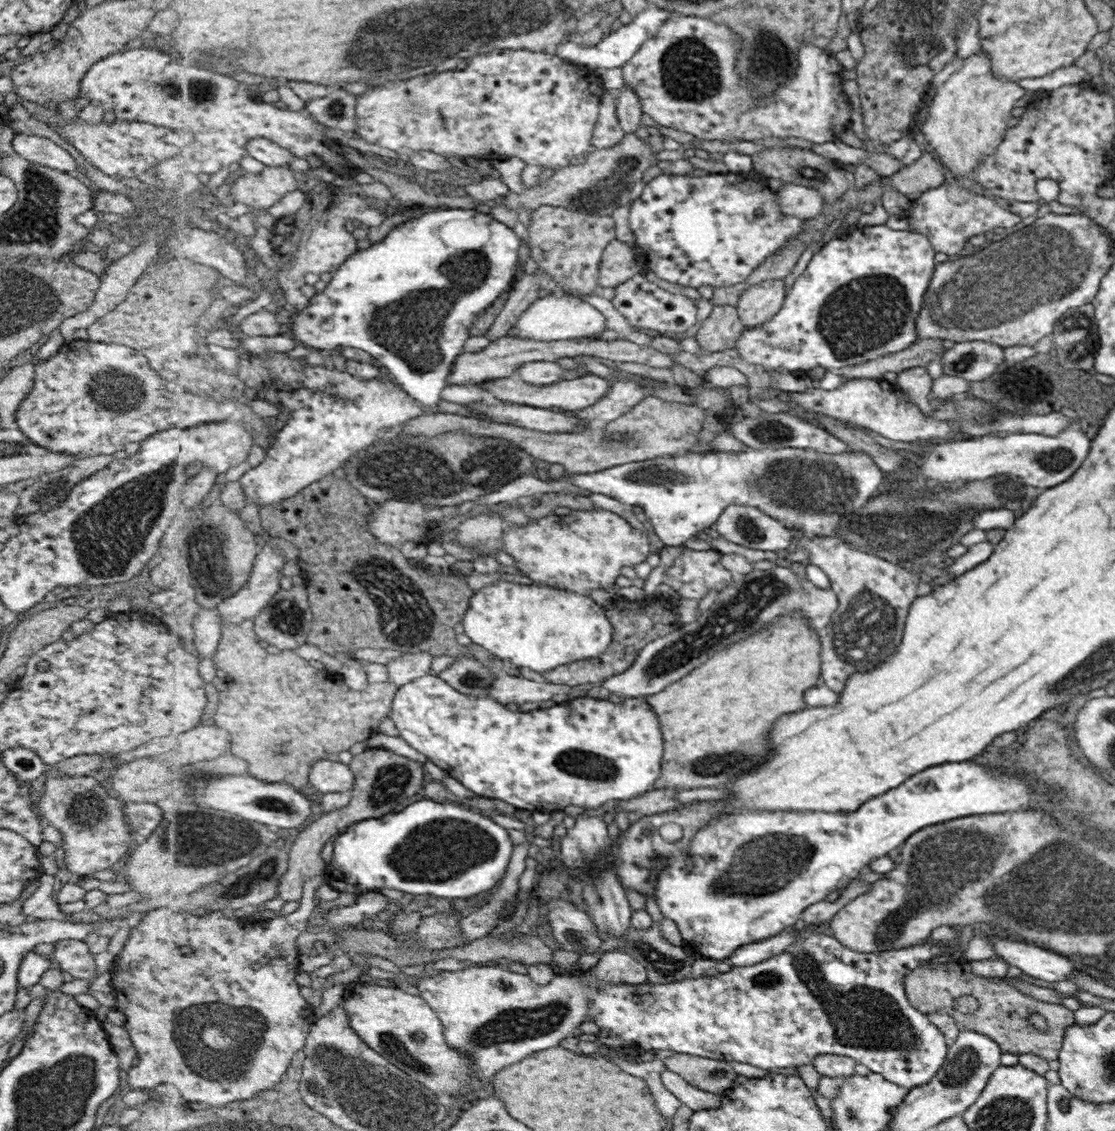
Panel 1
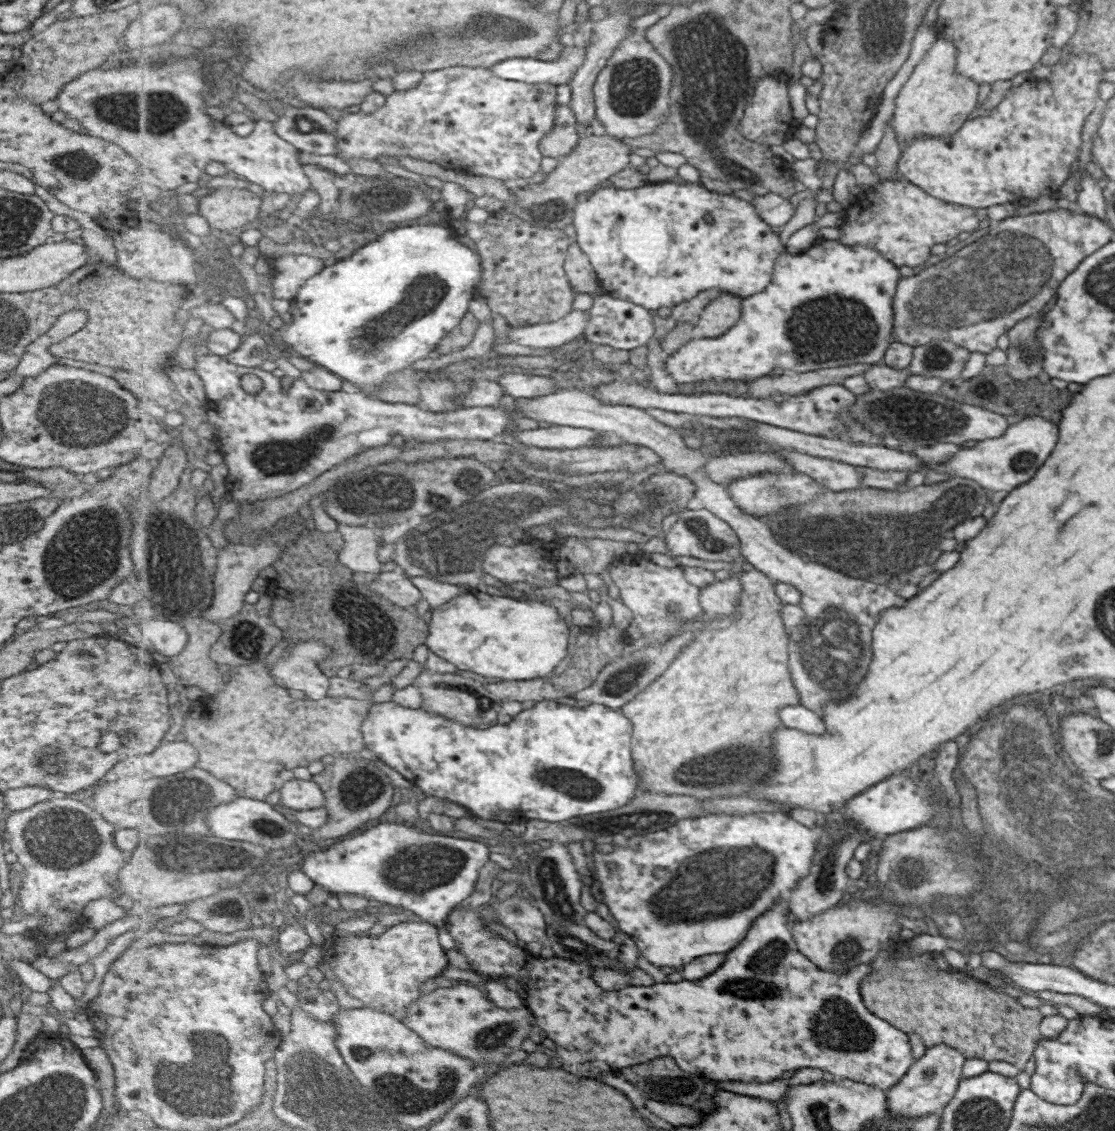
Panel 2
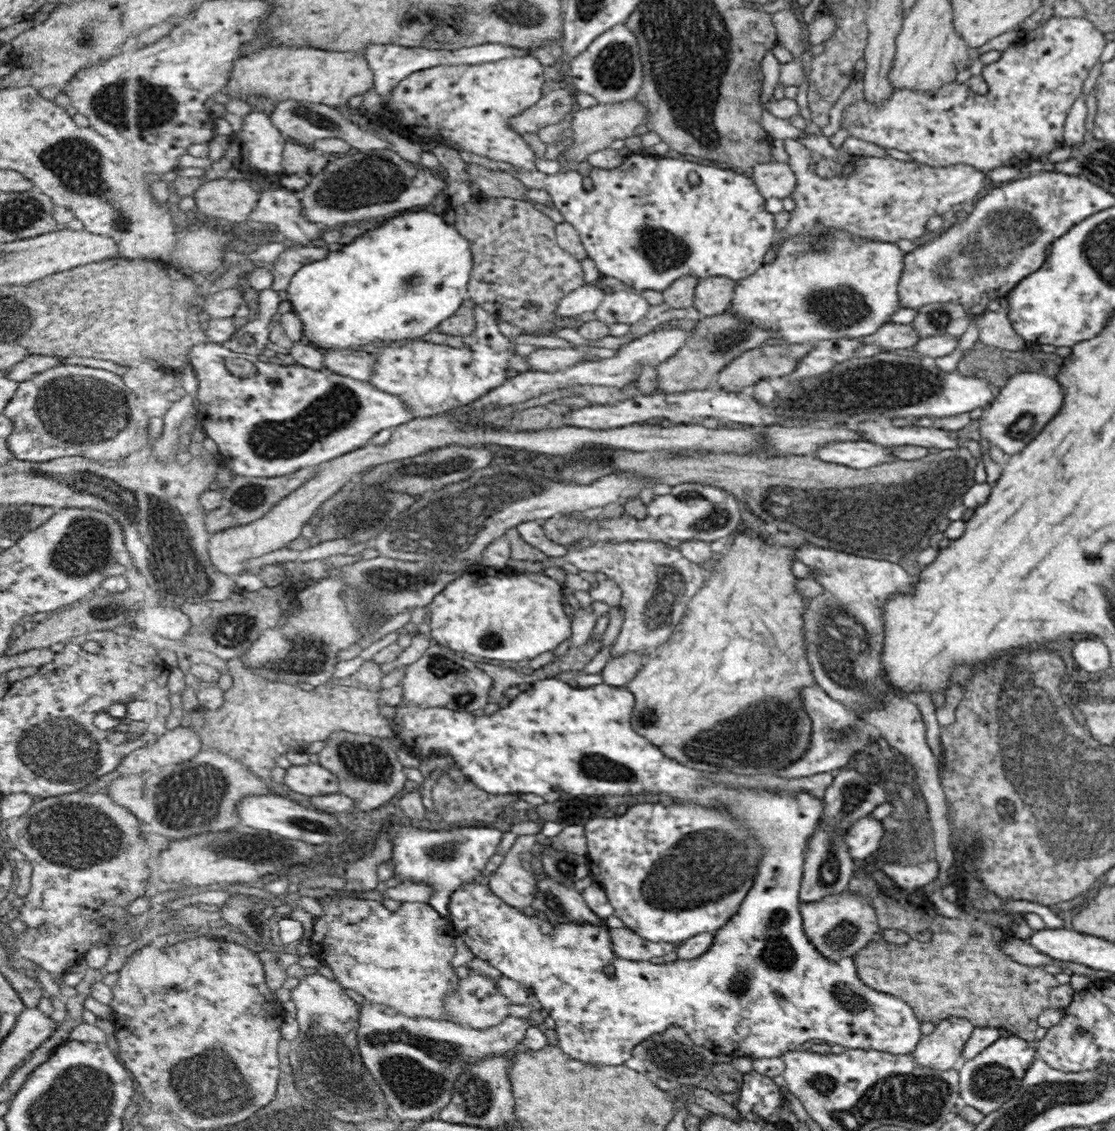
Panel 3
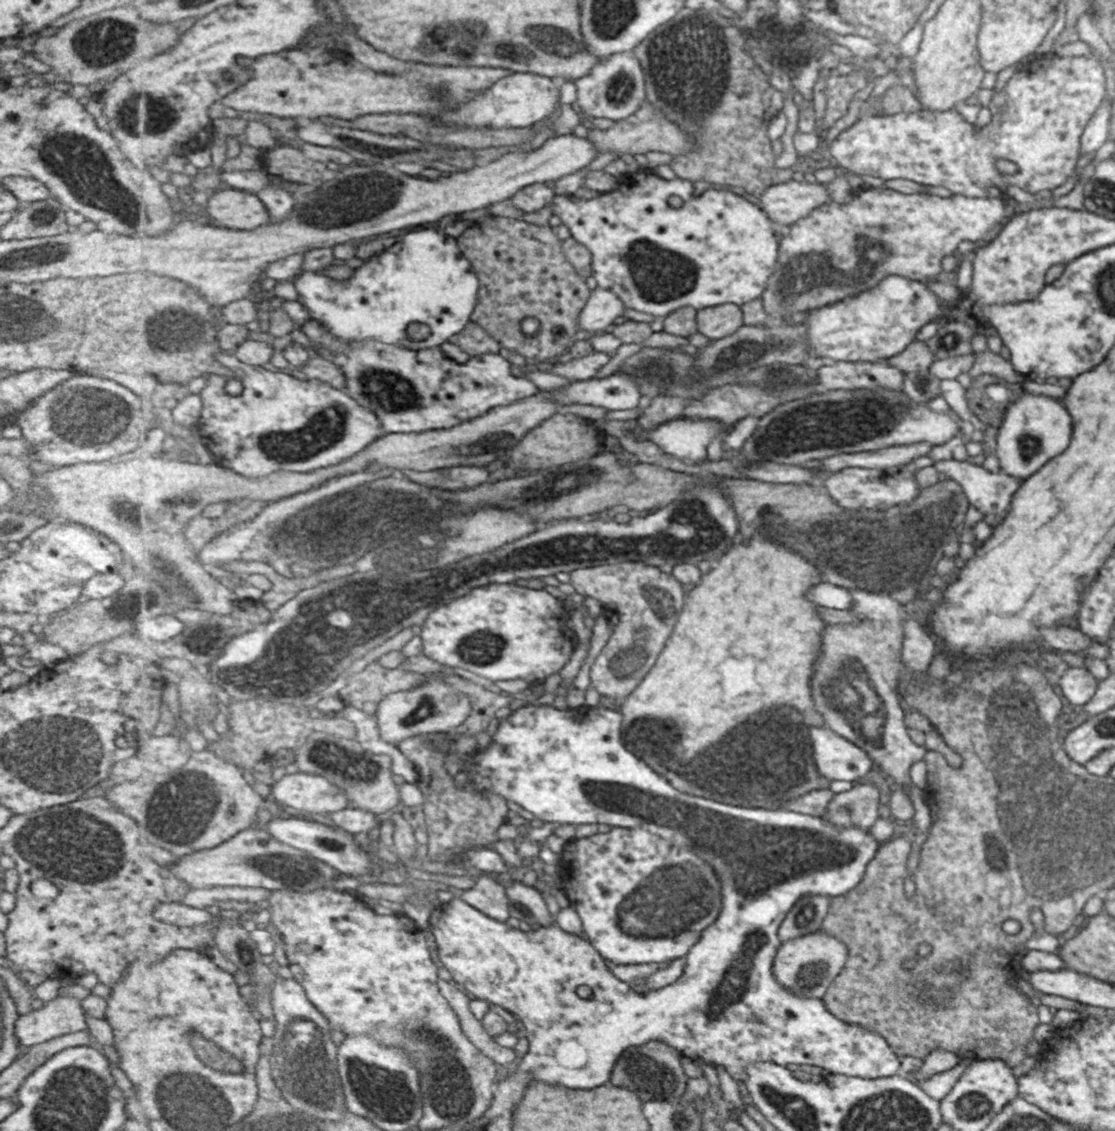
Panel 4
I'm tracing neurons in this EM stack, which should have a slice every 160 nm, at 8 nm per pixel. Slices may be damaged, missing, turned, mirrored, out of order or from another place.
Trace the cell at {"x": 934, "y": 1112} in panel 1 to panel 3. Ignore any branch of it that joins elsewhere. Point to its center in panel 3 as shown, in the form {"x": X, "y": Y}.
{"x": 943, "y": 1049}

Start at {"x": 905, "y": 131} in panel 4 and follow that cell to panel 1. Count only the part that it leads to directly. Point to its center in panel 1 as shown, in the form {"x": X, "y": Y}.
{"x": 1069, "y": 138}

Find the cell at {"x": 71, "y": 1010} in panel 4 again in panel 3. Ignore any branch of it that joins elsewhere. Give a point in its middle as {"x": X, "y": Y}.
{"x": 33, "y": 1028}

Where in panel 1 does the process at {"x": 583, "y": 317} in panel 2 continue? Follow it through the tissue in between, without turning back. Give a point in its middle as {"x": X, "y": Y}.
{"x": 566, "y": 318}

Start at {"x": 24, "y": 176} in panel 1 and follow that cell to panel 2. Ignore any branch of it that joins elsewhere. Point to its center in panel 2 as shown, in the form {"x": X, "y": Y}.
{"x": 14, "y": 224}

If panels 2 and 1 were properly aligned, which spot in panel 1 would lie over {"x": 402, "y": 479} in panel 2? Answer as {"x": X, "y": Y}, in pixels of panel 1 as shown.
{"x": 438, "y": 462}

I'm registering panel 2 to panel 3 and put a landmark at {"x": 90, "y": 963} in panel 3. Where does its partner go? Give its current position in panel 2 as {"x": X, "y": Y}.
{"x": 77, "y": 969}

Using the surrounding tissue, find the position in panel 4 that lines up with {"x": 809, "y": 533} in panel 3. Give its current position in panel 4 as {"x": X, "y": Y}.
{"x": 808, "y": 559}

